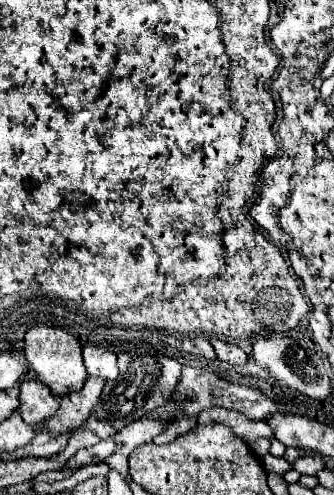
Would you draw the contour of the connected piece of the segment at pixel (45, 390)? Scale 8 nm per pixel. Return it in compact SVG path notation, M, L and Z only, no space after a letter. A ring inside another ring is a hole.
M40 380L20 382L20 408L26 424L40 424L48 420L60 406L60 396L54 396L50 388Z

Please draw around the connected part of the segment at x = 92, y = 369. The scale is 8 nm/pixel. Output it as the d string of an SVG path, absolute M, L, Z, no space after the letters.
M86 344L82 356L84 356L84 366L86 366L90 376L100 376L104 380L116 380L118 366L116 366L116 354L114 352Z

